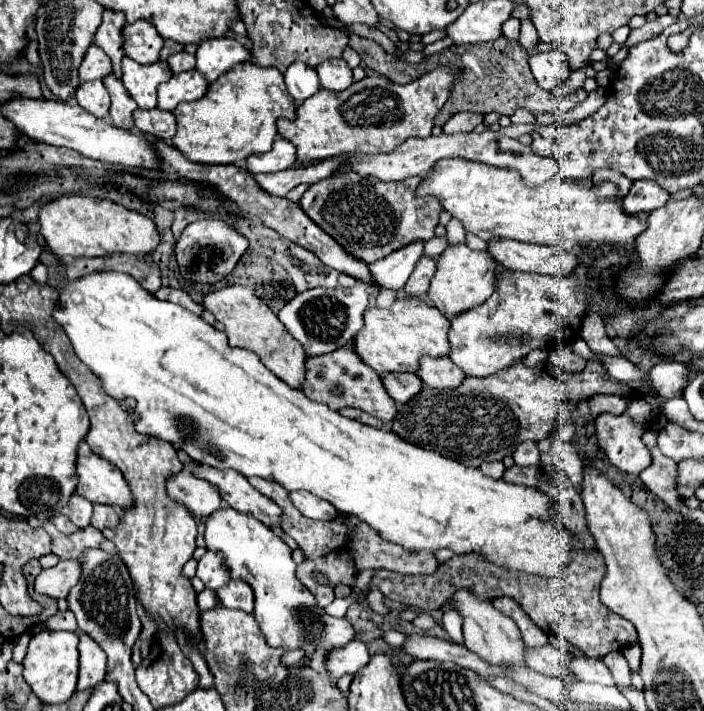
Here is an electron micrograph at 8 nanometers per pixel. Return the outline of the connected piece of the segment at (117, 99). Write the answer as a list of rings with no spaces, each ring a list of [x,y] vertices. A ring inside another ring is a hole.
[[[110,73],[110,77],[104,77],[102,79],[110,97],[112,97],[112,107],[110,107],[110,119],[116,127],[122,127],[122,129],[132,129],[134,127],[134,121],[132,121],[132,111],[138,107],[134,103],[134,99],[126,93],[126,87],[122,85],[122,79],[114,77]]]

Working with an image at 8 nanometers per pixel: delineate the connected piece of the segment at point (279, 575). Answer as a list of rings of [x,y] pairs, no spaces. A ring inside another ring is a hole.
[[[232,507],[218,509],[208,517],[204,537],[208,549],[222,553],[230,579],[246,581],[254,589],[254,617],[266,643],[284,651],[302,649],[308,667],[332,679],[332,673],[326,669],[326,657],[332,649],[352,641],[356,631],[344,617],[332,617],[316,607],[314,595],[296,577],[292,549],[268,525]]]

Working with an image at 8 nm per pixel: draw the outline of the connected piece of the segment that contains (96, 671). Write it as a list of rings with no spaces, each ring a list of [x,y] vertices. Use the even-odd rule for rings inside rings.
[[[86,633],[80,635],[78,651],[80,651],[78,691],[82,691],[82,689],[94,687],[94,685],[104,681],[104,677],[106,677],[106,655],[94,639],[86,637]]]

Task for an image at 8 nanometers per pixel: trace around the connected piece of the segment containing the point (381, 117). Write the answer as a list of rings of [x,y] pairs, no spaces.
[[[434,69],[408,85],[396,85],[386,77],[364,77],[340,93],[320,89],[296,107],[296,119],[278,119],[278,133],[296,145],[298,163],[310,165],[340,153],[388,153],[410,137],[430,137],[434,117],[448,101],[458,71]]]

